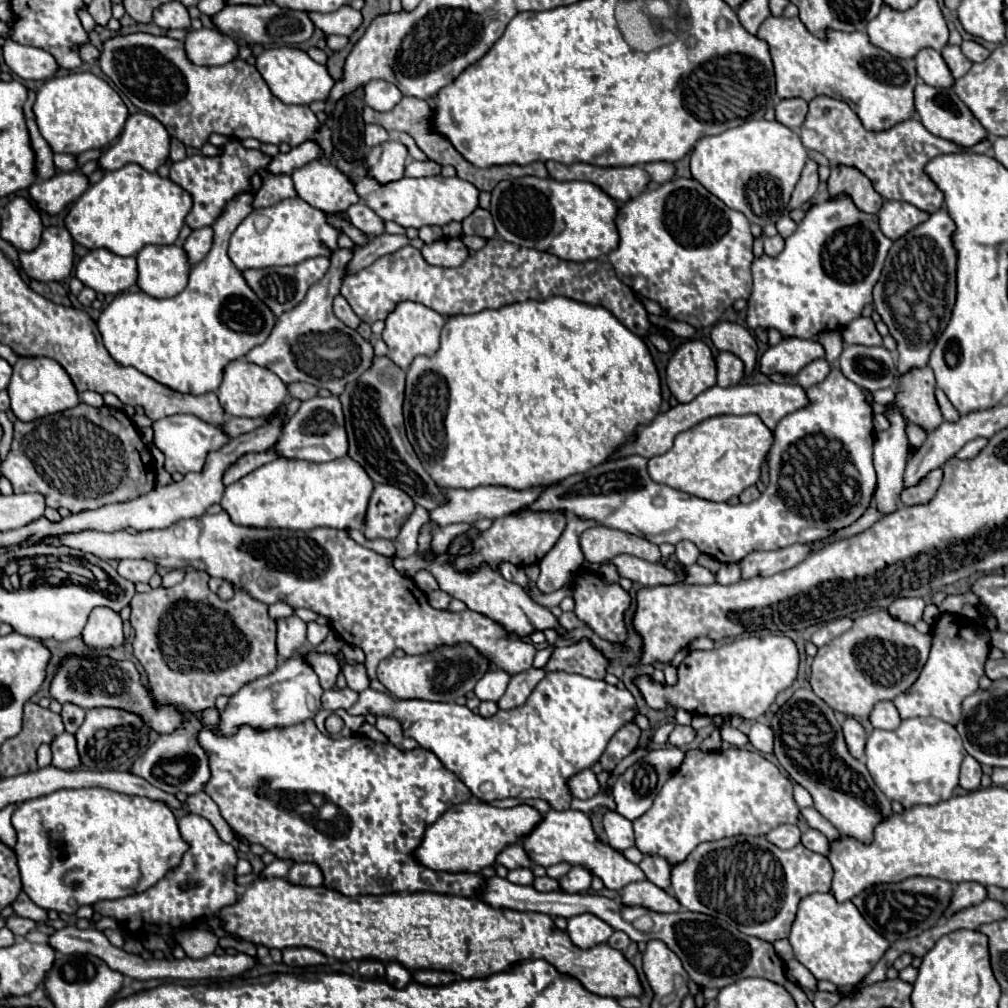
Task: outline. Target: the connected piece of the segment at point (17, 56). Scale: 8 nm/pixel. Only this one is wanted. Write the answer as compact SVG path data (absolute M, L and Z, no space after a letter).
M7 39L3 45L3 59L7 67L21 79L33 79L33 81L49 79L59 69L53 55L49 55L47 51L19 45L11 39Z

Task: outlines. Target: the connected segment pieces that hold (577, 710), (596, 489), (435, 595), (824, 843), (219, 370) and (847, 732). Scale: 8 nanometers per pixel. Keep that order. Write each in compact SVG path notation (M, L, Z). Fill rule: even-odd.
M549 673L531 693L525 705L509 711L497 711L493 717L483 719L481 715L471 713L467 707L457 703L431 703L421 699L409 701L395 701L393 697L365 689L359 693L359 701L347 712L351 715L387 715L397 719L403 725L403 733L407 737L417 739L421 747L431 749L439 761L453 771L481 801L495 801L495 799L545 799L551 803L553 809L565 811L569 809L569 801L573 799L567 791L567 779L587 767L591 767L601 753L605 751L613 733L623 727L625 723L633 721L635 715L635 699L627 689L617 689L605 681L589 679L583 675L571 673Z
M831 369L825 381L809 387L807 391L809 403L801 407L801 411L793 411L777 423L773 435L773 447L769 451L769 485L765 493L753 503L713 503L683 491L675 491L667 485L655 483L647 473L647 459L639 455L619 457L605 461L587 473L571 475L561 483L547 487L541 495L527 507L529 511L547 511L547 513L571 513L579 519L593 519L597 525L605 525L611 529L619 529L623 533L631 533L643 537L655 545L661 543L679 543L683 539L693 541L701 553L711 555L721 563L739 563L751 551L771 551L789 547L795 543L813 543L831 535L833 531L847 527L857 521L863 511L871 505L877 475L873 467L873 411L861 387L849 381L839 369ZM829 469L837 469L837 479L829 477Z
M441 589L433 591L427 599L429 599L429 605L435 607L435 609L447 609L447 605L449 605L449 601L451 601L451 597L445 595L445 591L441 591Z
M811 827L801 833L801 845L815 851L815 853L821 853L821 855L825 851L829 851L829 839L821 831L811 829Z
M253 173L249 179L251 189L241 191L235 195L223 209L223 213L217 217L217 221L211 225L213 229L213 247L205 255L205 259L197 265L191 267L189 273L189 283L187 287L171 297L171 299L153 299L145 295L143 291L127 291L117 295L109 307L101 313L97 325L103 335L103 343L109 351L109 355L123 367L135 367L137 371L145 373L147 377L155 379L157 383L177 391L177 393L187 393L187 395L205 395L211 391L217 391L221 381L223 381L223 371L225 367L241 359L249 349L255 345L265 343L269 333L275 327L275 315L273 311L253 293L253 289L245 283L243 275L233 267L233 263L227 257L227 245L231 233L237 229L237 225L253 211L253 199L255 193L259 191L263 183L261 173Z
M847 717L845 723L843 723L843 735L845 735L845 743L847 743L847 749L849 753L855 757L855 759L863 759L863 753L865 753L865 741L867 741L867 735L863 731L863 727Z

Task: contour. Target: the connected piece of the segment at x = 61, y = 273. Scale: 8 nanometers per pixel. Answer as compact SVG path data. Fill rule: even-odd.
M47 227L35 251L21 251L19 263L27 277L37 281L63 281L73 269L73 239L65 227Z

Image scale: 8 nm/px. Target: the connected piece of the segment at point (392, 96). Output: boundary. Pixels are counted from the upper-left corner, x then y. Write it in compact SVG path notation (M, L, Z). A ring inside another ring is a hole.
M369 81L365 85L365 105L375 111L391 111L401 99L401 91L389 81Z

